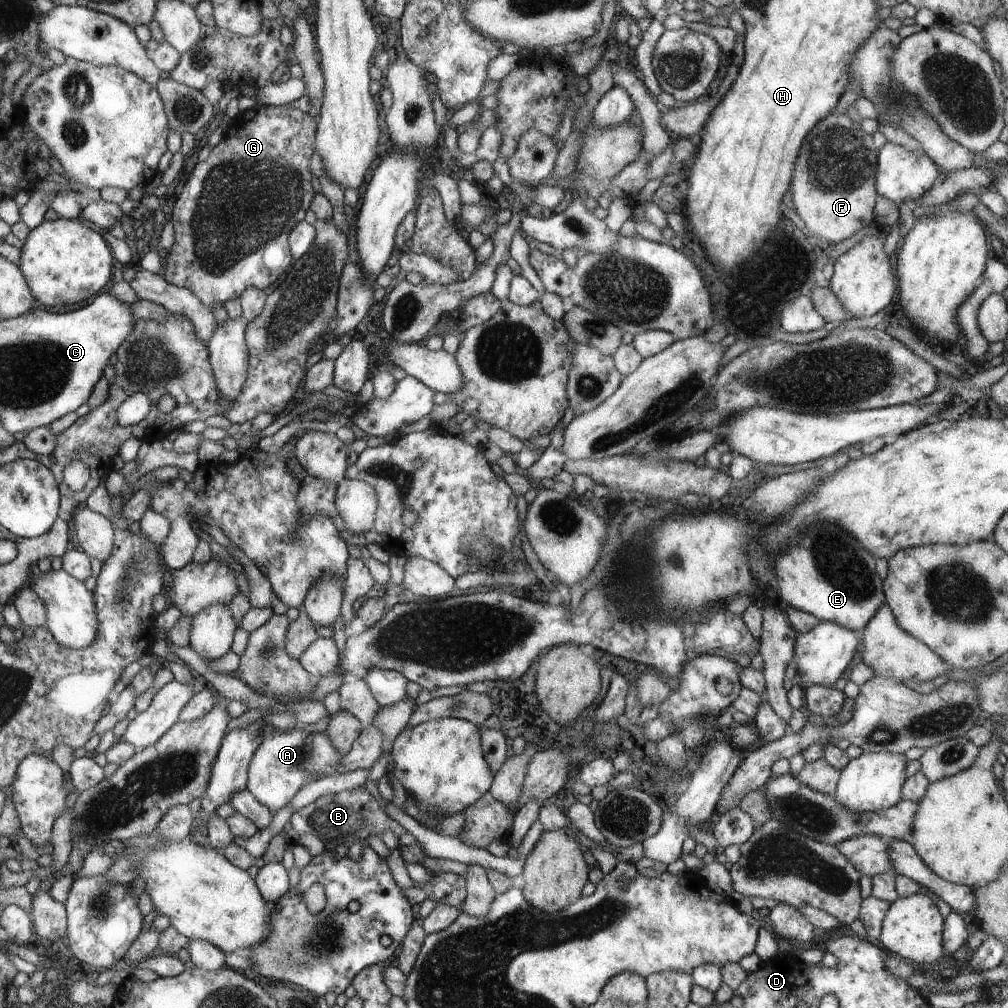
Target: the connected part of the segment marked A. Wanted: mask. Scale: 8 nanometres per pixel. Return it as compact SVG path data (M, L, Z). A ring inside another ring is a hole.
M297 725L293 729L284 732L284 729L280 729L280 732L264 738L264 741L260 743L259 750L255 752L255 756L252 759L249 768L249 775L247 778L247 789L262 806L267 806L273 813L282 809L290 800L298 794L298 791L308 783L308 774L330 774L338 775L338 772L334 772L334 764L339 764L343 755L336 750L335 745L331 743L331 739L322 734L312 734L312 732L306 732L305 726Z

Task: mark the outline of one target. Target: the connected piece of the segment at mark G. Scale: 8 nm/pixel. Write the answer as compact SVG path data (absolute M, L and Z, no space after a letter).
M255 105L254 107L239 112L239 114L230 120L226 129L224 140L218 146L210 146L207 144L200 150L198 154L198 162L194 166L194 170L188 176L182 193L178 196L173 207L172 221L174 225L174 246L170 252L164 257L164 270L162 272L166 282L179 286L188 290L190 294L196 294L196 298L200 298L200 302L213 312L215 302L223 304L231 298L240 298L244 289L254 287L266 291L266 286L274 285L278 278L282 278L282 274L288 270L288 266L292 264L290 256L290 232L294 230L296 224L304 221L304 214L310 208L310 202L314 199L314 190L312 190L312 171L311 158L315 154L315 133L317 130L317 122L315 117L309 113L304 113L291 105L284 106L271 105Z

